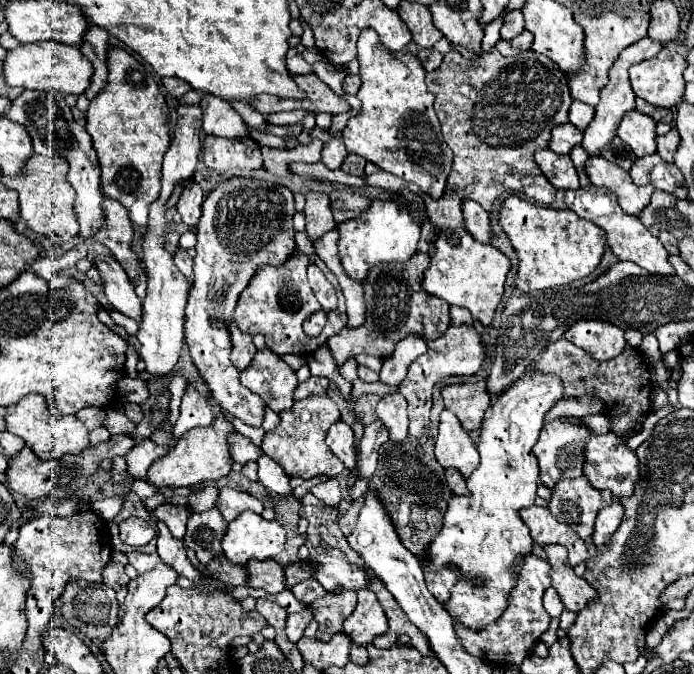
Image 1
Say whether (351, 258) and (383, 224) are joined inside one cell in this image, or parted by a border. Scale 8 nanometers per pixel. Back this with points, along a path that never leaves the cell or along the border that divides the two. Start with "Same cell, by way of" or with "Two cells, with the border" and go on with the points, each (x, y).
Same cell, by way of (363, 240)

